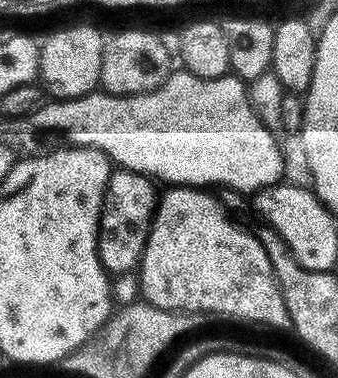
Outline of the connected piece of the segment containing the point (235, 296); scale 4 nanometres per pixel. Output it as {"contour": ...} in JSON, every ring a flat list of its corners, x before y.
{"contour":[[169,186,164,189,163,195,158,199,157,212,153,216,153,225,149,231,149,237,145,243,145,249,141,255,141,263,139,265,140,295,143,297,144,303,153,304,163,310,175,310,176,312,204,312,206,314,214,312,217,316,234,316,237,320,250,320,253,324,270,324,273,328,288,329,290,323,287,306,283,302,281,286,277,283,277,276,271,266,268,247,264,243,260,244,251,233,244,232,232,220,234,217,230,215,222,201,216,195,213,197,209,192,212,191,206,190,201,186]]}

